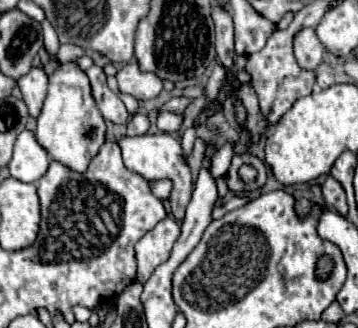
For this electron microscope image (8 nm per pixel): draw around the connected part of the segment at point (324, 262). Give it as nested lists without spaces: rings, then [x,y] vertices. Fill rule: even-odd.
[[[326,254],[320,256],[318,262],[316,262],[316,278],[318,278],[318,280],[326,280],[326,278],[332,274],[332,270],[334,270],[332,258],[326,256]]]

